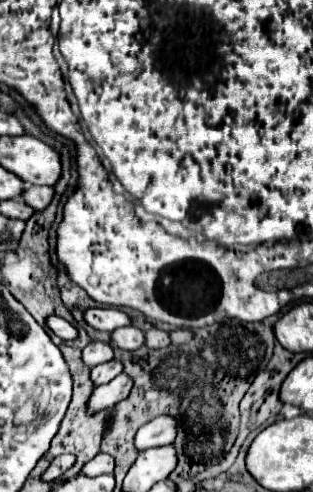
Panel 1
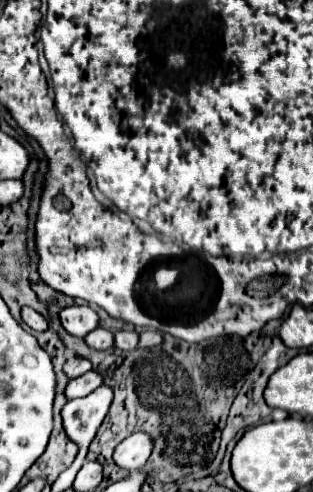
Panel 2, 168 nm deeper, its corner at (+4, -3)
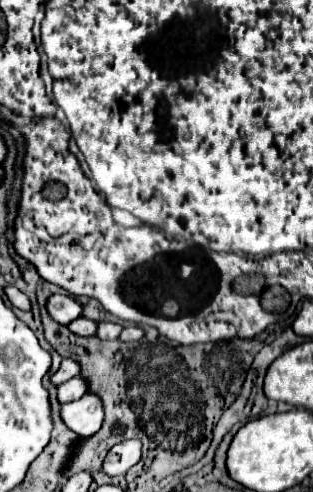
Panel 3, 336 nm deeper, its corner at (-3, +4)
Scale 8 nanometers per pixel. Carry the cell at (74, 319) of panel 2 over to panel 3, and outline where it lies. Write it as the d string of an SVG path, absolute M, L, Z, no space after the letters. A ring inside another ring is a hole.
M53 294L47 298L47 312L53 320L57 320L59 324L69 324L71 320L81 316L81 304L77 300L73 300L71 296L63 296L63 294Z

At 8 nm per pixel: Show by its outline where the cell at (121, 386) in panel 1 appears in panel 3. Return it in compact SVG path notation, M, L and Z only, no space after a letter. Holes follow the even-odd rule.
M85 394L83 398L61 406L61 420L77 436L91 436L101 428L103 406L95 394Z

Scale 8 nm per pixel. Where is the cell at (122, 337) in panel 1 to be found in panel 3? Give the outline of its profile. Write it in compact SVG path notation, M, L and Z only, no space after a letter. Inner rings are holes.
M79 316L79 320L73 320L73 324L67 324L67 328L69 328L73 334L77 334L77 336L95 336L97 322Z

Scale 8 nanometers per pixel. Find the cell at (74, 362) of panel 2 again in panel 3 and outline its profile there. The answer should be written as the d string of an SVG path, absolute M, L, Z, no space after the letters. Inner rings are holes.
M63 360L61 366L59 366L59 370L51 376L51 384L53 386L61 386L63 382L75 378L77 374L79 374L79 366L73 364L73 360Z

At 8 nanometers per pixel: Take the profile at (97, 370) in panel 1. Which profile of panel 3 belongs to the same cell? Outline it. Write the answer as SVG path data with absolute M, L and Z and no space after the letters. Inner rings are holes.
M75 376L75 378L71 378L69 382L65 382L65 384L61 384L61 386L57 388L57 400L59 400L59 404L71 402L71 400L75 400L75 398L79 400L85 392L87 392L85 382L79 380L79 376Z

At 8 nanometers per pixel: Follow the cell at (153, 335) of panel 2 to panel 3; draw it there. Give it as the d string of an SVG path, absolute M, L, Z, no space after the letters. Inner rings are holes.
M125 326L119 334L119 340L121 342L137 342L143 338L143 330L137 328L137 326Z

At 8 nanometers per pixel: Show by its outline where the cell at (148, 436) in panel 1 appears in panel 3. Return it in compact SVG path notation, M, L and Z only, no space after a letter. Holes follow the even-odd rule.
M123 440L119 446L113 446L103 462L103 472L107 476L125 474L131 466L135 466L141 458L141 442L139 440Z

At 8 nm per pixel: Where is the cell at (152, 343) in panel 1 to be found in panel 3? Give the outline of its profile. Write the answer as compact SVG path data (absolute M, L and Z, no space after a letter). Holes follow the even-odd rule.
M99 322L99 328L97 328L97 338L109 338L109 340L115 340L121 332L121 326L119 324L111 324L111 322Z

